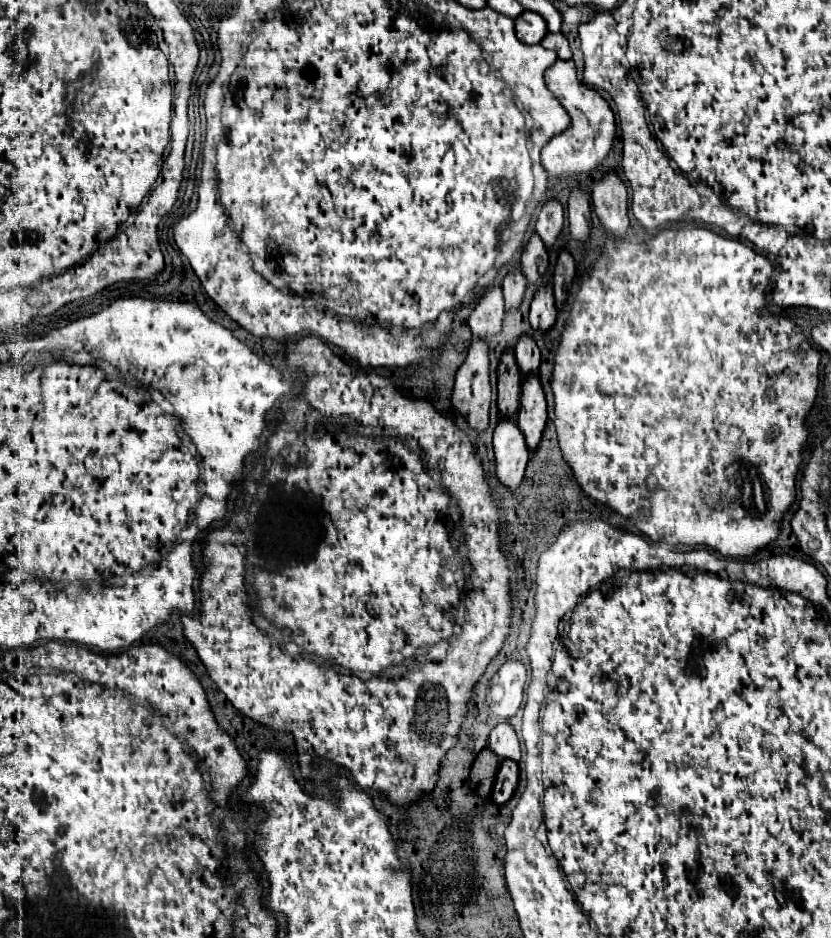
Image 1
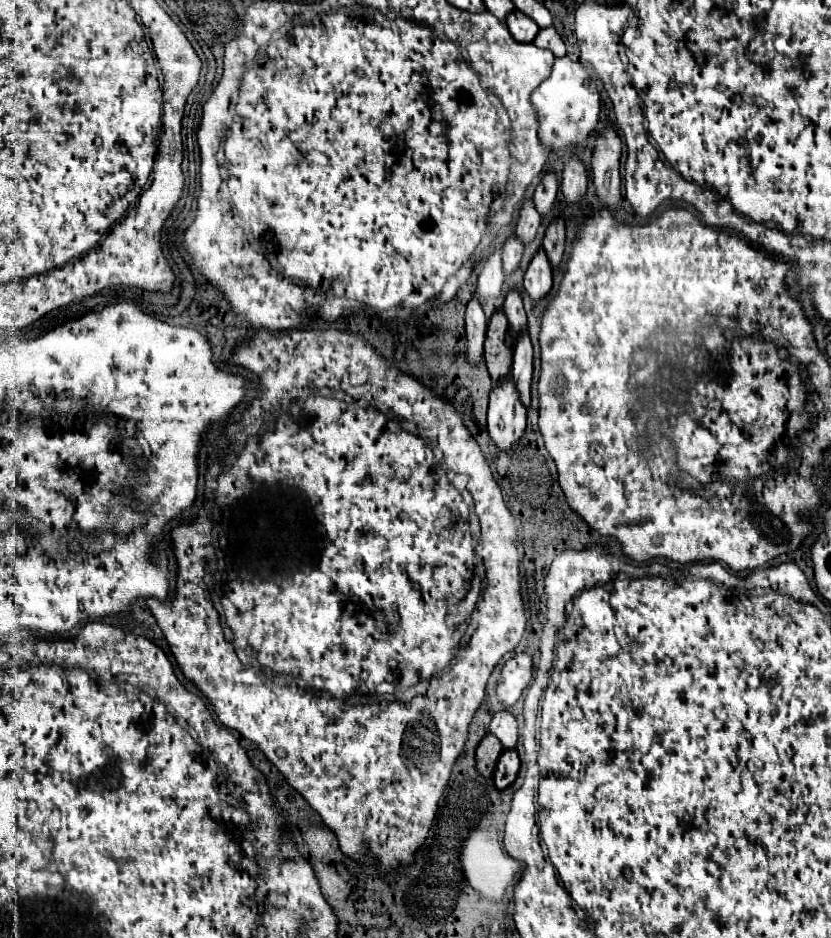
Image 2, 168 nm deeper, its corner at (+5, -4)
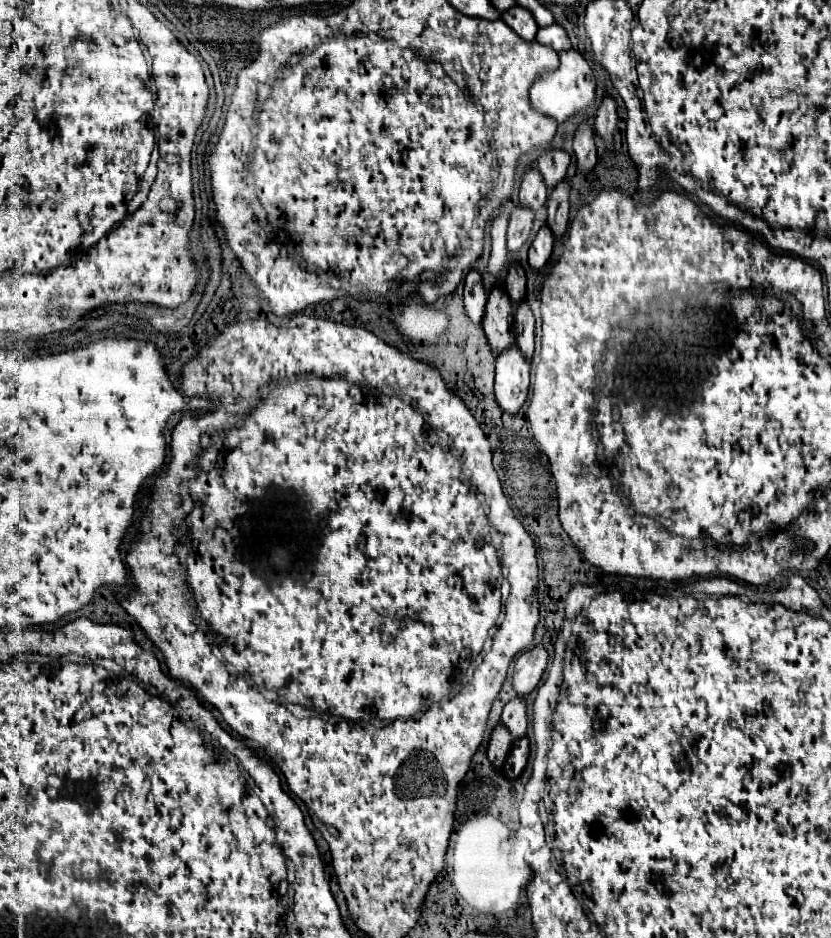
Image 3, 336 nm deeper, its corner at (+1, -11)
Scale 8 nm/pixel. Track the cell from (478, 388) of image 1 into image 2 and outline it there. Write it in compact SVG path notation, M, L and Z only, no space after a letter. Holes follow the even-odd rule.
M475 295L469 299L467 309L465 309L465 331L467 331L467 359L471 363L477 363L483 359L487 317L481 309L481 303L477 303Z

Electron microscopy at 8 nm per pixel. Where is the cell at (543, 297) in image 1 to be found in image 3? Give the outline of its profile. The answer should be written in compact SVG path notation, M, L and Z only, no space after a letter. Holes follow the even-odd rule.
M543 226L529 248L529 266L535 272L543 270L551 258L551 252L553 252L553 234L547 226Z

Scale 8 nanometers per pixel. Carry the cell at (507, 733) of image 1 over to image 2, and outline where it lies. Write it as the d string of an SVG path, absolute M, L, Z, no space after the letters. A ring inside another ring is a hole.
M499 711L491 725L489 725L489 731L501 741L501 745L505 749L511 749L517 745L517 737L519 737L519 729L517 729L517 719L511 711Z

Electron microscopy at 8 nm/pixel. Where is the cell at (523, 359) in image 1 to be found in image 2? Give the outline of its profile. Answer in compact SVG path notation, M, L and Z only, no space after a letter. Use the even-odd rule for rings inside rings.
M511 289L505 295L505 303L503 303L503 313L509 319L509 325L515 333L519 333L521 329L527 329L527 317L525 317L525 309L523 309L523 297L521 291Z

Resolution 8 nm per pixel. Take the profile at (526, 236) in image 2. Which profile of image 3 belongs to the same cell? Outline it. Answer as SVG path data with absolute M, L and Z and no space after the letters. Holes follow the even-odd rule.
M529 170L521 182L519 204L527 210L541 210L545 202L547 202L547 188L541 182L541 174L537 174L535 170Z

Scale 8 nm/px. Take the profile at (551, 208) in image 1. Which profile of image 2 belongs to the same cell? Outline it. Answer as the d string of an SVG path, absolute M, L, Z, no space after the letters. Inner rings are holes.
M545 173L543 179L539 181L539 185L535 189L535 195L533 195L533 201L535 201L537 211L541 215L547 215L551 211L551 205L557 197L557 187L559 187L559 181L557 181L555 173Z

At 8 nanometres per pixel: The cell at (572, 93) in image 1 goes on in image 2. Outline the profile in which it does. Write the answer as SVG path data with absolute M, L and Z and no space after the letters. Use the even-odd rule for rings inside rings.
M557 57L551 75L531 93L531 105L539 121L539 139L551 149L561 149L567 145L577 145L587 141L589 133L595 131L601 101L595 83L591 83L587 71L581 63L569 57Z

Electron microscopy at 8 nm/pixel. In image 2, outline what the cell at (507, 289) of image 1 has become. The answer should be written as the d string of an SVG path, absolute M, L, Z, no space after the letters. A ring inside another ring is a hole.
M511 235L505 245L503 245L503 269L505 273L509 275L513 269L519 267L519 261L521 261L521 255L523 255L523 243Z

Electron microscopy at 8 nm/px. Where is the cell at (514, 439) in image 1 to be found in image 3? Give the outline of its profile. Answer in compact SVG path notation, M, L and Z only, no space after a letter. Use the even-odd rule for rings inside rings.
M517 346L497 358L495 372L495 400L501 412L515 416L527 400L529 392L529 364L521 354L517 354Z

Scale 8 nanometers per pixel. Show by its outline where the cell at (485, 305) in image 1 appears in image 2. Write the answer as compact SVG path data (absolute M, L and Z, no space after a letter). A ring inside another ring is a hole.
M495 247L479 273L479 283L475 291L479 301L485 301L487 297L497 297L503 285L503 277L505 275L503 275L503 265L501 265L501 247Z

